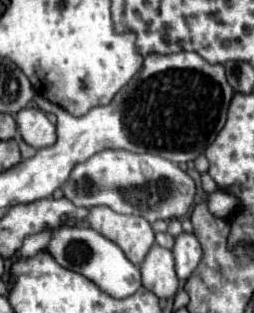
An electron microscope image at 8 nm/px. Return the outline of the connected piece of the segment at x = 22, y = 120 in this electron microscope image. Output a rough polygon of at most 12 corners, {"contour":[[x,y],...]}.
{"contour":[[39,108],[17,114],[21,138],[37,150],[53,146],[55,124]]}

